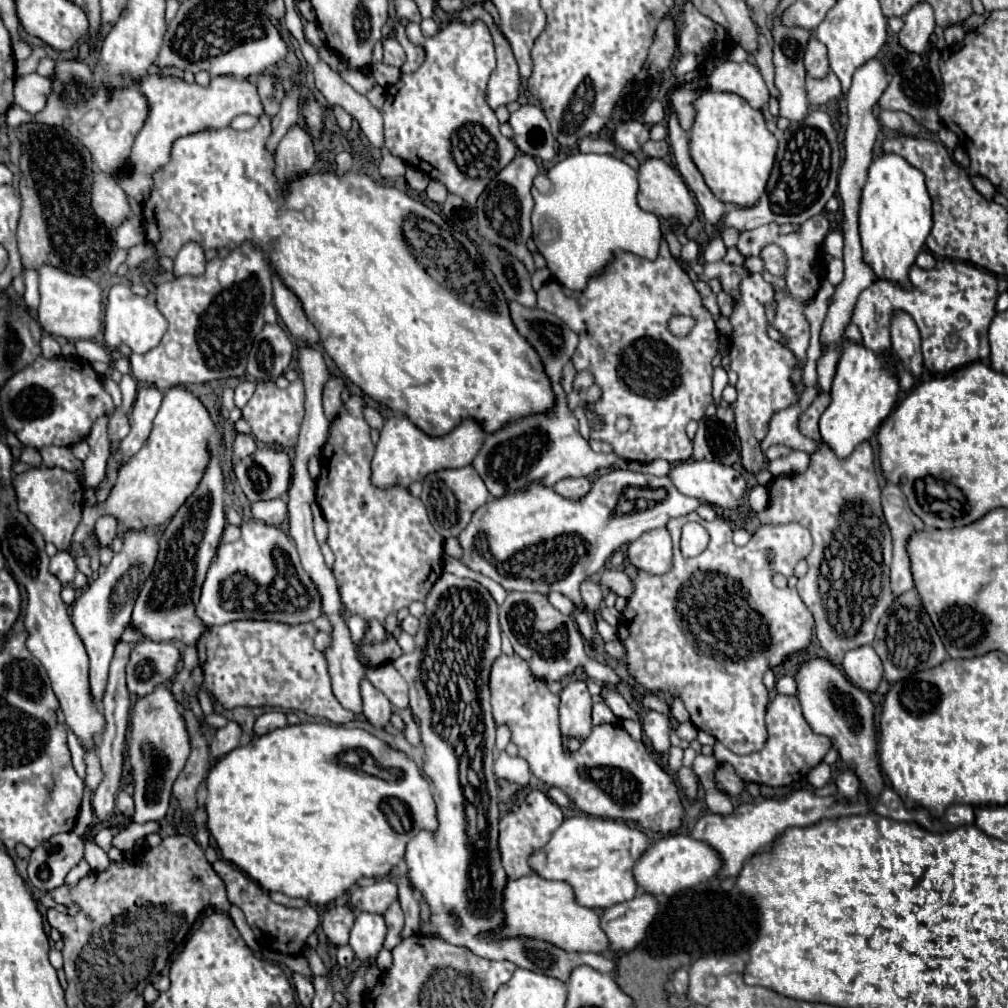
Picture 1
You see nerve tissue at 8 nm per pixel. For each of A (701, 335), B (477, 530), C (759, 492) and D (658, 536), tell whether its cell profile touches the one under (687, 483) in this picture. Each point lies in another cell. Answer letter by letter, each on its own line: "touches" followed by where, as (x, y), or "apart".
A: touches (681, 461)
B: touches (682, 492)
C: touches (746, 496)
D: apart

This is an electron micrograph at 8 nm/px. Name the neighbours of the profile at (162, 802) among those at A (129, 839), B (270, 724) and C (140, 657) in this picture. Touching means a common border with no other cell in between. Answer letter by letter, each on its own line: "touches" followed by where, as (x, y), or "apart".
A: touches (146, 822)
B: apart
C: touches (152, 690)

